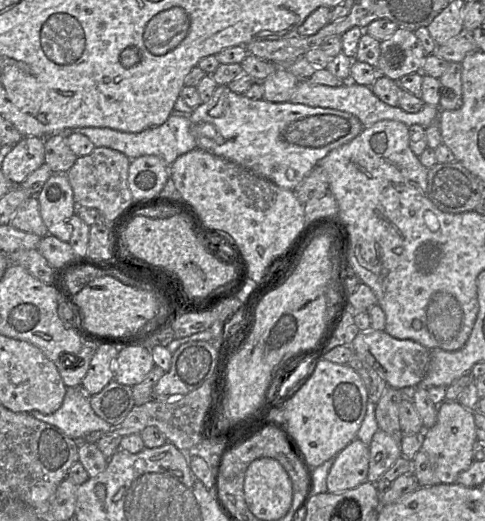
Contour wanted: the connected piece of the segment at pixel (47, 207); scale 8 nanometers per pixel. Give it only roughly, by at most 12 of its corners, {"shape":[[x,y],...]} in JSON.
{"shape":[[53,173],[37,195],[48,234],[69,242],[74,193]]}

